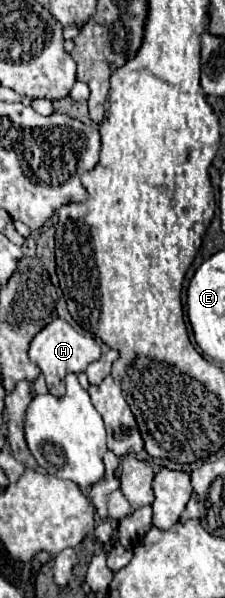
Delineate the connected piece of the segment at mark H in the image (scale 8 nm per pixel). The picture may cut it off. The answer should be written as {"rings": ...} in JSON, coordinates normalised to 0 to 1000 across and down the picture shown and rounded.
{"rings":[[[249,533],[231,540],[213,540],[151,567],[133,577],[133,604],[160,607],[204,634],[213,654],[240,664],[276,664],[284,661],[284,630],[302,624],[364,624],[382,620],[382,614],[409,604],[444,600],[444,577],[427,574],[427,567],[409,560],[364,560],[347,554],[329,554],[284,533]]]}

